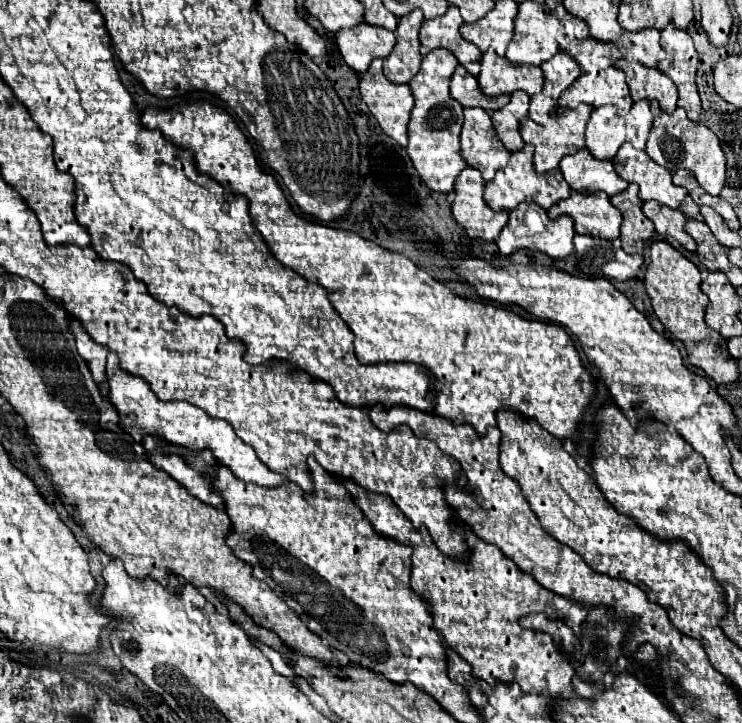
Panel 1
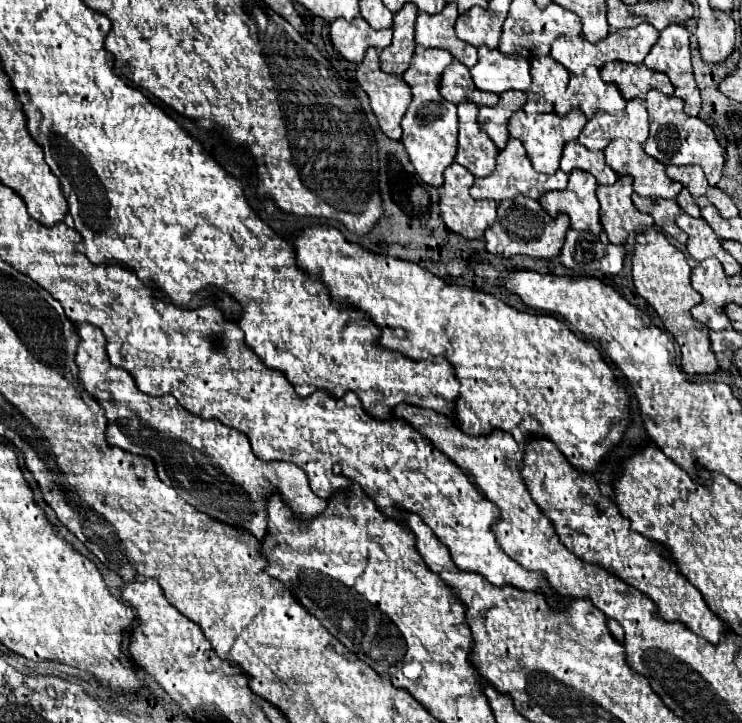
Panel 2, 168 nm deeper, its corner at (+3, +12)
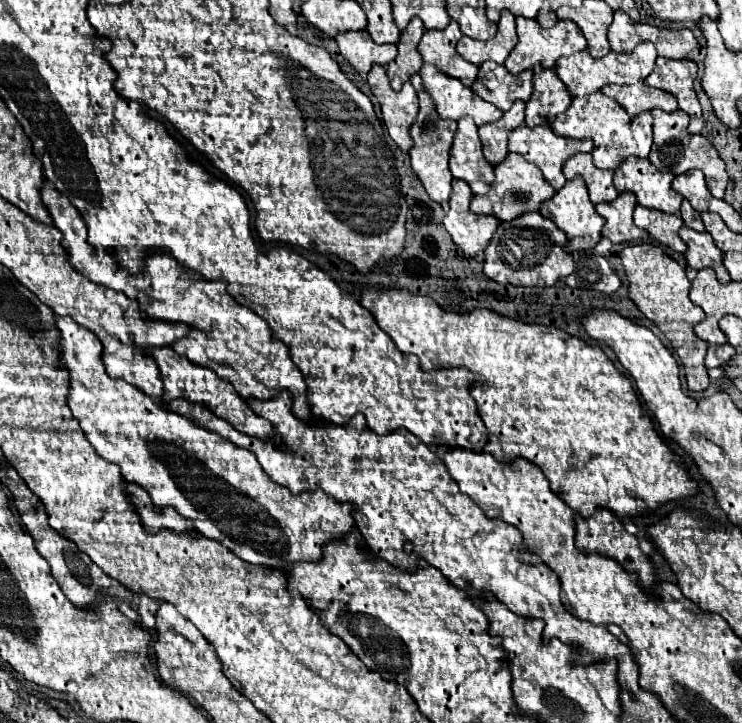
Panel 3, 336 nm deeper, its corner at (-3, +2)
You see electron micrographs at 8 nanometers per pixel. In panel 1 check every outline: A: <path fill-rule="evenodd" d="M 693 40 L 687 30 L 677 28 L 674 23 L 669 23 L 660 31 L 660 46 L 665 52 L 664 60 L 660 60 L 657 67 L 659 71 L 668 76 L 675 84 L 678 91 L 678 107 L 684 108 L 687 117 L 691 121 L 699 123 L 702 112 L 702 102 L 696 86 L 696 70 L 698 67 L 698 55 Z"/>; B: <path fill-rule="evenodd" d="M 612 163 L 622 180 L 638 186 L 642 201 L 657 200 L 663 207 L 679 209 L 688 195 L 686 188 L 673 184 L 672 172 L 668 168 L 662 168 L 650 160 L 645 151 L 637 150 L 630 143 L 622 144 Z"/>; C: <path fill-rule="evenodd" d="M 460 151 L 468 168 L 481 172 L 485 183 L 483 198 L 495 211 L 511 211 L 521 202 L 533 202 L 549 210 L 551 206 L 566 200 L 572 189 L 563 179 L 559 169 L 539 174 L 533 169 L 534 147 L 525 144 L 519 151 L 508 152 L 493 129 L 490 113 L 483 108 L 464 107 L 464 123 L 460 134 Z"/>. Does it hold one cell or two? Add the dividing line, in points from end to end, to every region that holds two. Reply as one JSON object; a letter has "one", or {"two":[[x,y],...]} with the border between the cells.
{"A":"one","B":"one","C":{"two":[[511,153],[506,165],[486,182]]}}

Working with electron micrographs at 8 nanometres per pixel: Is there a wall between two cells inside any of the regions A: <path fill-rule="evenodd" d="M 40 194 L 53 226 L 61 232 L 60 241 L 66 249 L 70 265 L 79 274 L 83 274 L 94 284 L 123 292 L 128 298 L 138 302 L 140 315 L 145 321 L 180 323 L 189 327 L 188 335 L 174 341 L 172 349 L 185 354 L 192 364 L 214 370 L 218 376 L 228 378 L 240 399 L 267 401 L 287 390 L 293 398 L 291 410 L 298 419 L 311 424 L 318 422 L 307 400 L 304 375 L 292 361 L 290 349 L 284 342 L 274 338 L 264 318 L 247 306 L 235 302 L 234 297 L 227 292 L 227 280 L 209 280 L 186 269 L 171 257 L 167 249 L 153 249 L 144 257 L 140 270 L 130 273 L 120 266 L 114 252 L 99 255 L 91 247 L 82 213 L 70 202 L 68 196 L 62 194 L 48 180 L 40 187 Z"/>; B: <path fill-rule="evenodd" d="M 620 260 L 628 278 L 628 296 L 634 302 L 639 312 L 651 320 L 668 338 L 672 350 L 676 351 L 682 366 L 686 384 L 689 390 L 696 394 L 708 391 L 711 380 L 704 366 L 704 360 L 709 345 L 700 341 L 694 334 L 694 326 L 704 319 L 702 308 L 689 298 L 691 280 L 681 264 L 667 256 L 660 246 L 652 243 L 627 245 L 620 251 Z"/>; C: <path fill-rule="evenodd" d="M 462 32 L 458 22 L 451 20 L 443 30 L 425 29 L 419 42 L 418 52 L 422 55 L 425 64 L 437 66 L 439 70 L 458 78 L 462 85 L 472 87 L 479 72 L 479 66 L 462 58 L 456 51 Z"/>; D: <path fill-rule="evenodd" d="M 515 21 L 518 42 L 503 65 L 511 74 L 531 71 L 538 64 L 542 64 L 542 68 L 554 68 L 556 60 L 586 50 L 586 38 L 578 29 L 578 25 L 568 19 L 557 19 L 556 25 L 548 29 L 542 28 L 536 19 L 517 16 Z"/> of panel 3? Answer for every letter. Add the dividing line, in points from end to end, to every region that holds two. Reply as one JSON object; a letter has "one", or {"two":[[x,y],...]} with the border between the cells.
{"A":"one","B":"one","C":"one","D":"one"}

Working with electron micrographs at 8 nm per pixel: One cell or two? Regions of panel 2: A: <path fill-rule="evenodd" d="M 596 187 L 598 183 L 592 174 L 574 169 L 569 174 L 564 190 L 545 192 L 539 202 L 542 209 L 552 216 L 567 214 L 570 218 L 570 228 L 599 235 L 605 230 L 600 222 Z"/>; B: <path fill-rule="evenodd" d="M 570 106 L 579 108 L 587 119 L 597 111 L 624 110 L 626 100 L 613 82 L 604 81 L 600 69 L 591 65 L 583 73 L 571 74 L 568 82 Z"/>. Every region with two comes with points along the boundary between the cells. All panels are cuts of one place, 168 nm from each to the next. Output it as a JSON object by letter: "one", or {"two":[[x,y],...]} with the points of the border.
{"A":"one","B":"one"}

